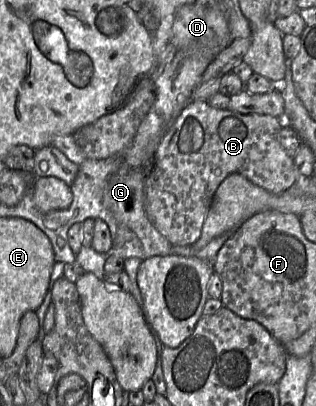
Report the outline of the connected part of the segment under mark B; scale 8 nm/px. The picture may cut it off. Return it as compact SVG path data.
M191 100L162 137L154 155L154 165L145 181L145 210L155 228L172 245L194 244L200 237L214 193L232 173L239 173L270 193L289 189L300 178L289 156L279 142L283 118L261 114L241 114L230 109L217 109L208 101Z

